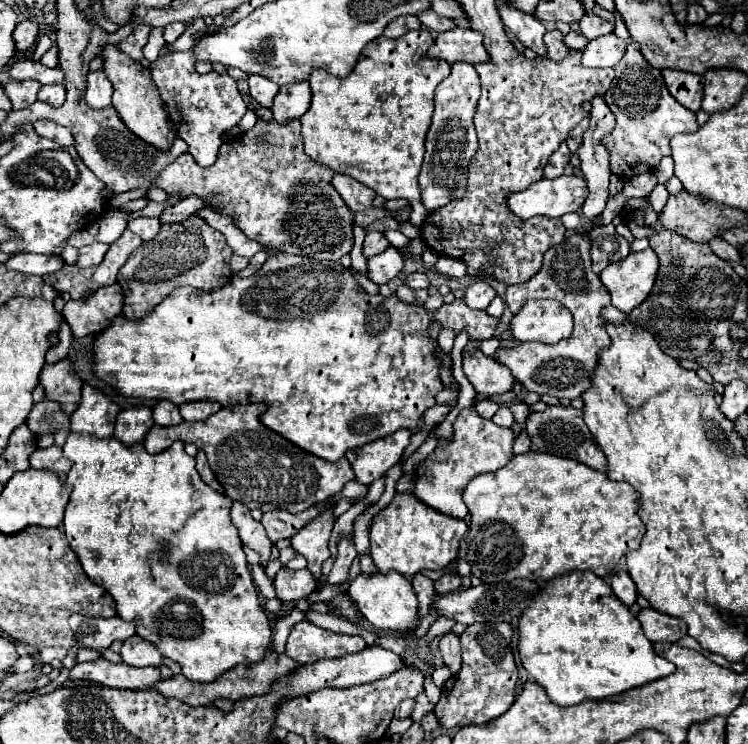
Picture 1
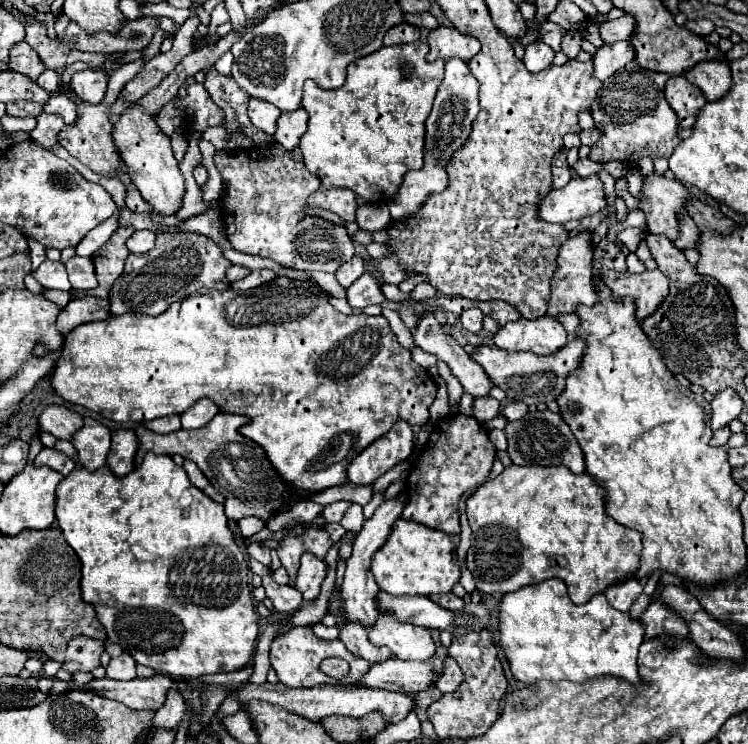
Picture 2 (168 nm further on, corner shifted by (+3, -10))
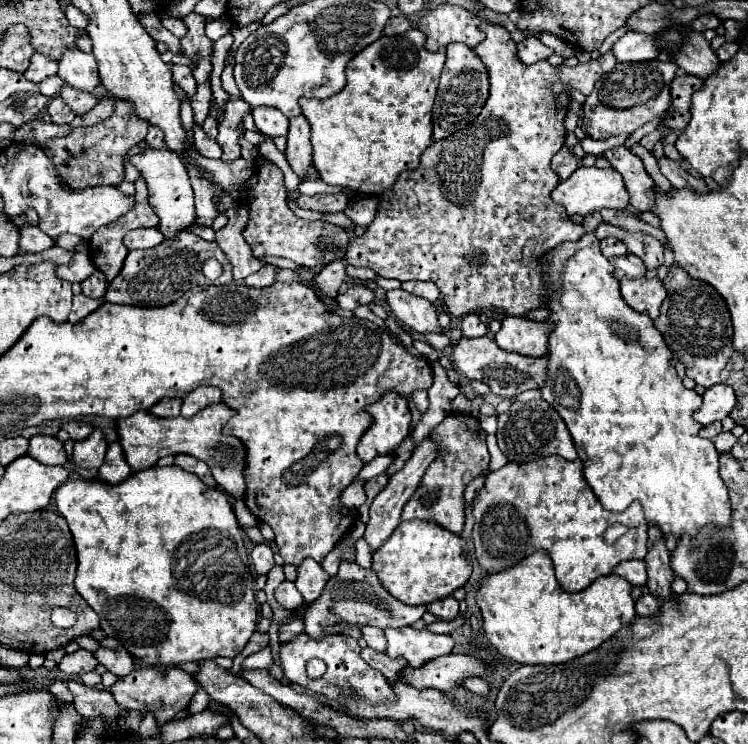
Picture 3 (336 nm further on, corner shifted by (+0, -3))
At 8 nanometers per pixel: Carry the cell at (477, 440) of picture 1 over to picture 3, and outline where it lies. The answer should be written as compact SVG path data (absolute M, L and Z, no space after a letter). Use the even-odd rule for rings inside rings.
M449 413L429 435L439 445L439 453L433 459L433 465L427 467L421 485L413 499L403 507L401 519L423 519L435 521L441 527L461 535L465 523L465 505L463 491L465 485L479 477L489 467L489 451L487 451L487 433L481 429L479 421L469 413Z

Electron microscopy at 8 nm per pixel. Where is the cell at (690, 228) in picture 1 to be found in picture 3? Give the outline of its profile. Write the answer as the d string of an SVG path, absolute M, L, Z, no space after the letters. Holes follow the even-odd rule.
M615 147L611 151L605 151L605 159L609 159L613 169L623 175L629 197L631 197L631 205L641 213L653 211L655 183L649 177L649 173L645 171L643 161L637 155L633 155L627 147Z

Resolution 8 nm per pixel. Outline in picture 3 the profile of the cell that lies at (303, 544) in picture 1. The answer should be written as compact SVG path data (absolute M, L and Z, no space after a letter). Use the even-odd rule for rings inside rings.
M303 559L301 565L297 567L295 585L301 591L305 603L313 603L313 599L317 599L317 595L321 595L327 581L329 581L329 575L313 559Z

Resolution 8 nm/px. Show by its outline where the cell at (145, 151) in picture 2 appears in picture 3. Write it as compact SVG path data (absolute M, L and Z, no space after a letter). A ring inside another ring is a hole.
M145 143L143 151L135 157L131 157L129 161L139 169L141 177L147 183L149 189L149 205L153 207L153 211L159 217L159 229L165 237L173 237L177 231L187 229L193 221L195 221L195 205L193 205L193 189L189 183L189 175L187 169L183 165L183 159L169 149L155 149L155 147L147 147Z

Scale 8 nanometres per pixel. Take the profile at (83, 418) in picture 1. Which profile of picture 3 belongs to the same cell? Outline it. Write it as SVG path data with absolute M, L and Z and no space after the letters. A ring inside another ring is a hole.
M95 429L89 435L89 439L75 441L73 459L75 459L77 467L99 469L101 463L103 463L103 459L105 459L105 451L107 451L107 441L105 441L101 429Z

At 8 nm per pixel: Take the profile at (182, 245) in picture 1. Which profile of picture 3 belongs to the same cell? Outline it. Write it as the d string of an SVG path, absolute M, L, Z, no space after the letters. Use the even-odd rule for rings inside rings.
M181 231L181 235L175 235L173 239L163 239L157 247L149 251L129 251L121 273L109 283L109 289L105 293L105 301L117 303L117 305L139 305L139 307L163 307L171 305L179 297L183 297L191 287L197 285L229 285L233 281L231 265L227 255L217 247L215 241L205 241L189 231ZM207 259L217 259L223 265L223 275L217 281L209 281L203 275L203 263Z

